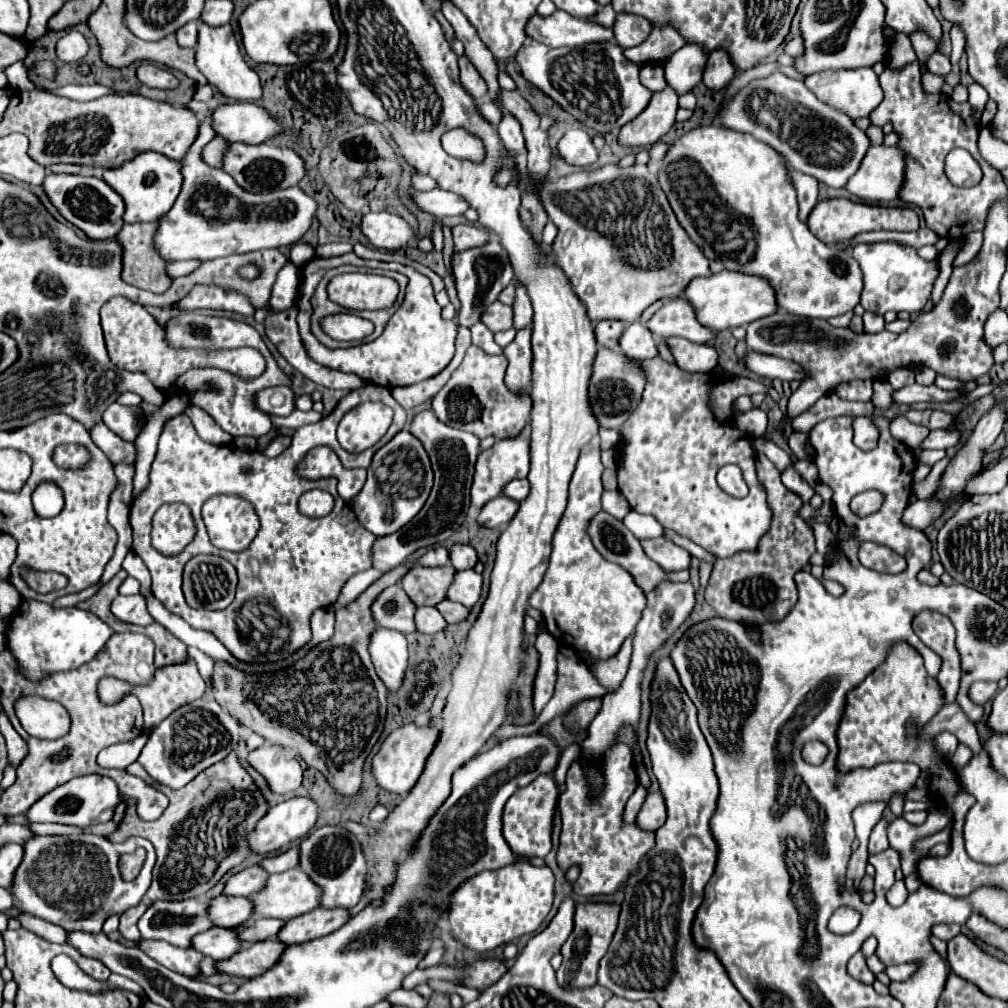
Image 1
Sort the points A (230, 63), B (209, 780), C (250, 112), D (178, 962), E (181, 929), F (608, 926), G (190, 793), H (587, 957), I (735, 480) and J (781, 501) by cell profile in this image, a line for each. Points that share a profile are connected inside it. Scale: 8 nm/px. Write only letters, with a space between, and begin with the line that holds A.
A
B G
C
D
E
F H
I
J

